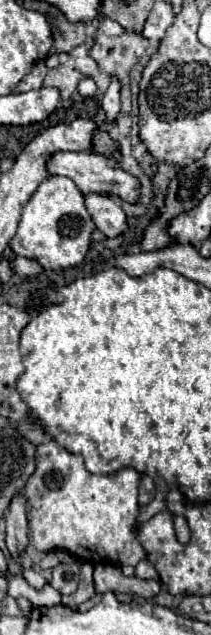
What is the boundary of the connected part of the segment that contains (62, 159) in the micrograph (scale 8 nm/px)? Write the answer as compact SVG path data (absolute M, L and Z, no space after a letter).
M54 152L46 164L48 174L62 174L68 176L82 194L100 192L100 194L114 194L126 202L138 202L138 180L132 174L116 168L110 158L92 152Z

